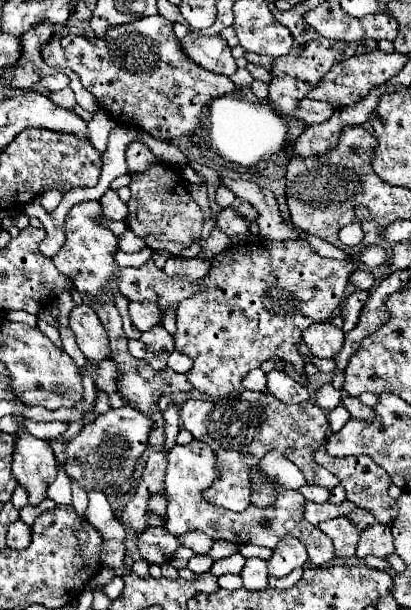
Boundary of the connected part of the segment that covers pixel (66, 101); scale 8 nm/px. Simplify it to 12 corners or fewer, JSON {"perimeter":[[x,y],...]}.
{"perimeter":[[69,87],[49,93],[55,105],[73,109],[75,95]]}

